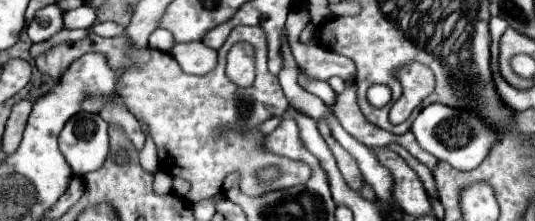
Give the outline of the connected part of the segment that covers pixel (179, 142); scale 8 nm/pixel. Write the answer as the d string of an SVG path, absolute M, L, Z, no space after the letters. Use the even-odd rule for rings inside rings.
M234 27L226 43L218 49L216 69L206 75L184 73L172 55L162 53L158 49L148 47L142 51L134 51L134 49L128 49L128 41L124 41L124 37L104 39L92 31L76 43L60 43L60 45L54 45L50 51L38 55L36 67L54 79L60 79L60 75L68 69L72 61L76 61L78 57L90 51L104 53L114 69L116 67L124 69L124 73L120 75L120 85L116 87L114 95L122 97L126 107L138 119L146 121L158 149L160 167L162 165L178 167L178 169L166 169L166 171L172 177L188 179L192 187L206 187L206 195L204 195L206 199L218 193L218 187L224 183L224 177L232 171L240 171L244 175L256 177L260 169L278 167L280 177L276 177L272 185L280 185L280 187L272 187L272 189L288 189L292 185L304 183L310 177L308 165L300 161L290 161L284 157L244 157L244 153L210 153L210 133L214 133L216 127L230 125L238 131L244 131L244 125L246 125L250 131L256 131L258 123L274 115L284 115L289 107L278 77L268 71L267 39L262 27ZM242 41L254 45L256 81L250 89L234 87L232 81L224 75L226 53L230 51L234 43L242 43Z

